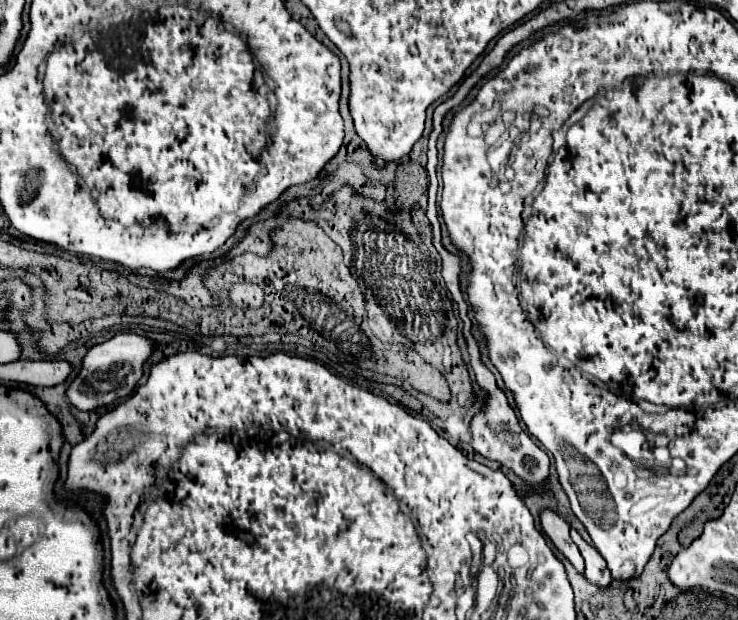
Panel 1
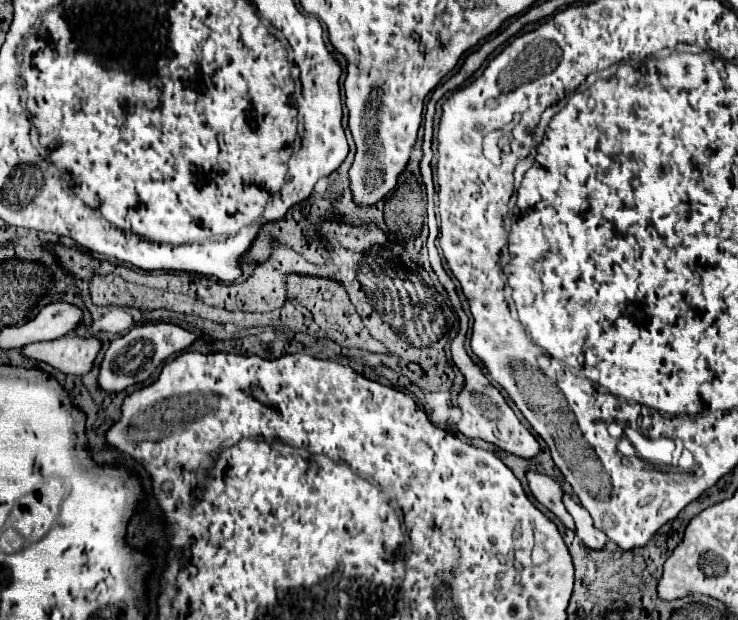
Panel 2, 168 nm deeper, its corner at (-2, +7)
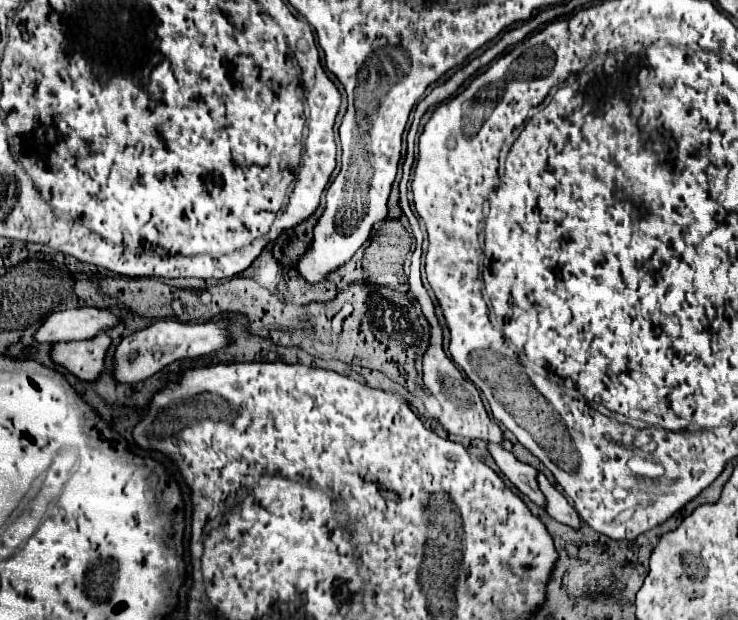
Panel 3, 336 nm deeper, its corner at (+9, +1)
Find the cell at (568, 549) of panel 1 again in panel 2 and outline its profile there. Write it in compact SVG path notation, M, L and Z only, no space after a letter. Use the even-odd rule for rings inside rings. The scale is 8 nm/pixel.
M533 470L527 472L527 480L529 480L529 488L531 488L531 494L535 496L535 500L539 504L543 504L545 508L549 508L569 530L575 530L573 518L569 516L569 512L565 510L565 506L561 502L561 496L563 496L561 486L555 480L551 480L549 476L533 472Z

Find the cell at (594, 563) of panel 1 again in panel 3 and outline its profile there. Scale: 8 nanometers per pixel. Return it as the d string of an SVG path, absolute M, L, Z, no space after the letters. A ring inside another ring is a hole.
M538 472L536 476L538 480L538 488L542 490L542 494L546 496L546 506L544 510L558 522L562 524L568 524L572 528L578 528L580 526L580 516L578 512L572 508L572 504L546 480L546 476L542 472Z

